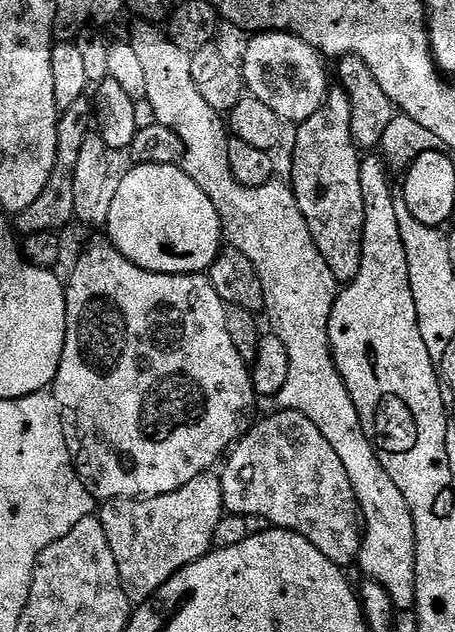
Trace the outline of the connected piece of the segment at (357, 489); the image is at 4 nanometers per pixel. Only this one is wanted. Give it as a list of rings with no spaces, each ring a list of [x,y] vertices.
[[[144,20],[134,21],[133,31],[130,32],[129,38],[127,38],[127,45],[131,48],[135,48],[135,56],[139,56],[139,61],[143,63],[143,84],[145,85],[145,96],[144,101],[149,102],[149,106],[153,109],[156,125],[166,126],[171,128],[179,136],[179,140],[183,140],[183,148],[185,154],[182,155],[179,163],[181,169],[185,170],[187,176],[191,176],[191,180],[195,180],[195,184],[199,184],[199,188],[203,188],[203,192],[207,194],[210,200],[212,200],[215,208],[217,209],[217,219],[221,221],[221,233],[224,241],[228,243],[230,247],[239,252],[243,252],[243,256],[247,256],[247,260],[251,260],[251,264],[255,268],[255,272],[259,276],[259,284],[263,290],[263,300],[265,301],[265,308],[263,311],[264,317],[269,317],[269,322],[273,325],[272,333],[280,340],[283,344],[283,348],[287,354],[287,360],[289,361],[289,367],[287,368],[287,378],[283,384],[280,392],[275,395],[276,405],[282,410],[294,410],[299,412],[303,416],[307,416],[307,420],[311,420],[311,424],[315,424],[315,428],[319,428],[319,432],[323,432],[323,436],[327,440],[327,444],[333,450],[333,457],[343,460],[343,468],[347,468],[347,476],[351,480],[351,488],[353,489],[353,495],[357,498],[357,504],[359,507],[360,517],[363,519],[363,535],[361,543],[361,551],[358,554],[358,567],[361,566],[362,570],[367,574],[365,575],[370,581],[377,582],[381,587],[388,592],[391,597],[392,607],[401,612],[410,611],[414,607],[414,521],[411,520],[411,512],[407,508],[407,500],[403,500],[403,492],[399,492],[399,488],[395,488],[395,480],[391,480],[391,476],[387,476],[387,472],[379,464],[377,459],[377,452],[374,450],[369,438],[363,432],[361,427],[361,417],[357,415],[357,409],[355,404],[351,400],[347,388],[343,384],[341,377],[337,372],[337,366],[333,363],[333,354],[329,349],[329,317],[333,311],[333,299],[335,297],[334,291],[329,291],[329,282],[331,283],[331,275],[325,268],[325,263],[321,260],[321,253],[315,248],[313,243],[313,237],[311,232],[307,228],[307,224],[302,220],[301,213],[297,207],[297,201],[293,195],[292,185],[288,181],[280,182],[280,180],[274,180],[263,184],[262,186],[244,186],[239,184],[233,178],[233,173],[229,168],[229,143],[230,139],[227,137],[227,126],[223,121],[222,115],[215,109],[211,108],[211,104],[207,104],[207,100],[203,100],[203,96],[199,96],[199,88],[195,88],[195,80],[191,80],[191,60],[189,59],[190,51],[179,48],[176,44],[168,38],[166,31],[162,29],[160,25]]]

